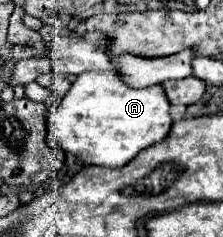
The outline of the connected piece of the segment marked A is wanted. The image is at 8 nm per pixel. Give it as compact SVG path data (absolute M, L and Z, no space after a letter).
M79 74L65 98L61 98L53 110L49 108L47 140L53 148L77 156L83 164L91 166L125 166L145 146L163 140L171 130L169 102L159 84L147 88L129 88L119 82L119 74Z

